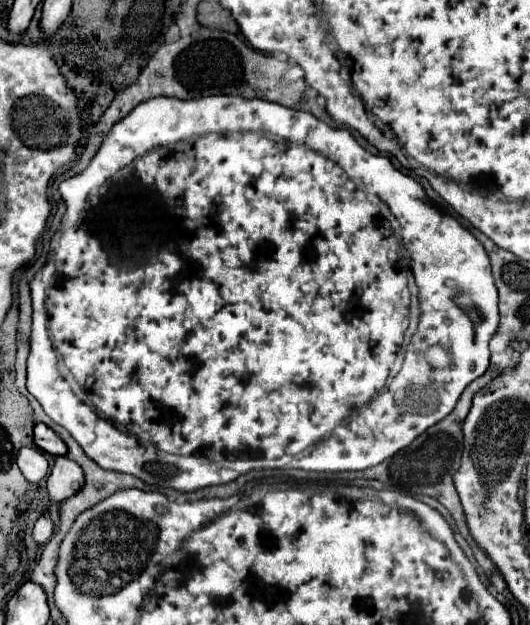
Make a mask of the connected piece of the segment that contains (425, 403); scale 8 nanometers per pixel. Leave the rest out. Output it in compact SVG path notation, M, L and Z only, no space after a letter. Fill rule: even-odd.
M156 96L156 98L150 98L150 100L146 100L146 102L140 102L128 116L124 116L122 120L118 120L118 122L112 126L110 132L104 136L102 146L100 146L98 154L92 158L88 170L84 170L84 172L80 172L80 174L76 174L76 176L66 178L64 182L60 182L58 192L60 192L60 196L62 196L62 200L64 200L64 204L66 204L66 214L64 214L64 218L62 218L60 228L50 241L51 250L46 264L36 276L34 276L34 280L30 282L30 294L32 294L32 308L34 308L34 312L32 312L32 332L30 332L28 368L30 368L32 360L36 360L36 358L32 358L32 356L38 354L38 372L48 372L48 376L52 376L52 384L54 384L54 386L60 386L60 394L56 394L56 398L52 398L52 406L48 406L48 410L44 410L44 412L46 412L56 424L64 426L64 428L72 434L72 438L84 448L86 456L92 458L92 460L94 460L98 466L102 466L104 470L124 472L124 456L118 456L118 442L120 442L120 436L118 436L118 434L120 434L120 432L126 434L126 430L127 434L134 434L142 446L148 446L148 450L144 450L144 454L140 454L140 458L136 458L136 462L128 462L128 470L132 470L132 476L140 478L140 480L146 482L146 484L168 486L168 488L174 488L174 490L178 490L178 492L192 492L192 490L200 490L200 488L206 488L206 486L228 484L228 482L236 480L238 476L252 470L300 469L308 470L308 472L350 472L350 470L356 472L356 470L366 470L366 468L372 468L372 466L380 464L382 460L390 458L390 456L396 454L398 450L406 448L416 436L420 436L420 434L426 432L430 426L434 426L436 422L440 422L442 418L446 418L446 416L454 410L454 404L456 404L456 400L460 398L460 394L464 392L466 384L470 384L474 378L482 376L482 374L486 372L488 364L490 364L488 342L490 342L490 338L494 336L494 332L496 332L496 328L498 328L498 292L496 292L496 286L494 286L494 280L492 280L490 260L488 260L488 254L486 254L484 246L482 246L456 218L452 218L450 214L446 214L446 218L444 218L444 216L440 214L440 210L436 210L436 208L428 202L428 196L426 196L424 188L420 186L420 182L416 182L414 178L410 178L410 176L402 174L400 170L396 170L386 156L376 156L376 154L370 154L368 150L364 150L364 148L354 140L354 136L352 136L346 128L330 128L328 124L324 124L322 120L318 120L318 118L310 112L298 112L298 110L292 110L292 108L286 108L286 106L280 106L280 104L276 104L276 102L262 100L262 98L202 96L202 98L192 98L192 100L176 100L176 98ZM236 130L238 130L238 132L244 132L244 134L212 134L212 132L236 132ZM112 174L116 174L116 176L114 176L114 180L112 180L110 184L120 184L120 200L98 200L98 196L100 196L98 192L108 190L108 188L102 186L102 184L104 184ZM108 242L114 242L114 244L132 244L132 246L134 246L134 254L132 254L132 246L124 246L124 248L126 248L124 254L120 254L118 248L114 248L116 254L110 254L112 248L106 248ZM138 248L140 248L140 250L158 248L158 250L154 250L150 256L144 256L144 252L140 252ZM422 300L454 300L454 304L468 314L468 318L472 320L473 333L472 358L470 358L470 362L468 362L468 364L472 366L472 370L454 370L452 366L447 368L434 368L434 366L430 366L430 364L426 362L425 356L422 356L422 350L414 350L414 346L410 348L411 340L414 338L419 324L421 314L420 304L422 304ZM214 450L226 452L226 457L222 460L223 462L215 460L210 462L210 460L208 460L208 458L210 458L208 454L212 454Z

